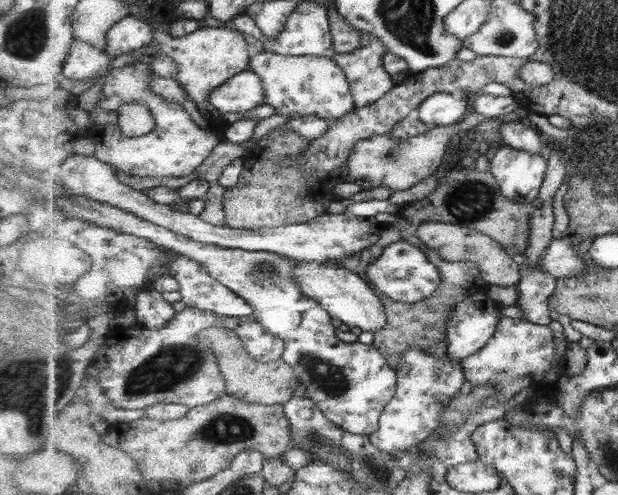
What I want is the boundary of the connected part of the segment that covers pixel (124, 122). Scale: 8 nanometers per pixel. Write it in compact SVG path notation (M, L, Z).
M135 102L124 103L118 110L118 126L126 136L144 136L156 128L152 111Z

